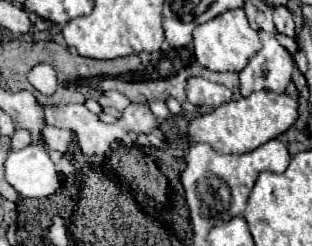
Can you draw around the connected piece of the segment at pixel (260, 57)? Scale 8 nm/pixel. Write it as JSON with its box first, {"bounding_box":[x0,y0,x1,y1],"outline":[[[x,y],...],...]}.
{"bounding_box":[240,33,294,97],"outline":[[[260,33],[260,41],[262,49],[240,71],[240,93],[244,97],[262,89],[284,93],[294,71],[292,55],[272,35]]]}

